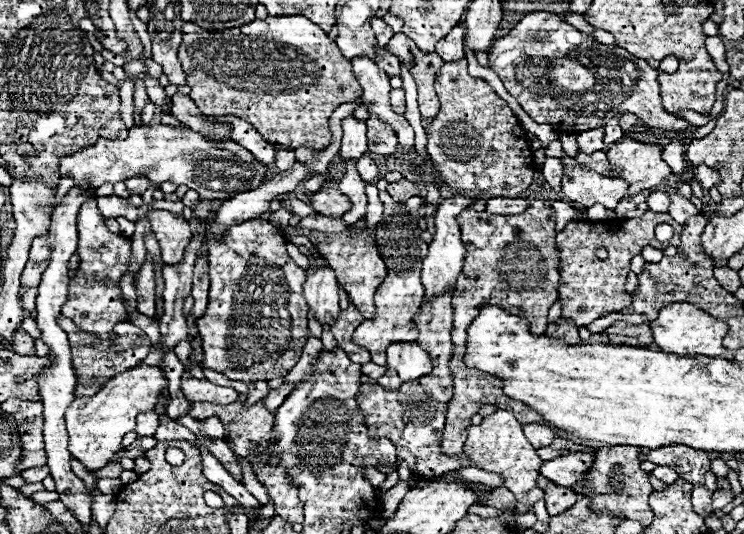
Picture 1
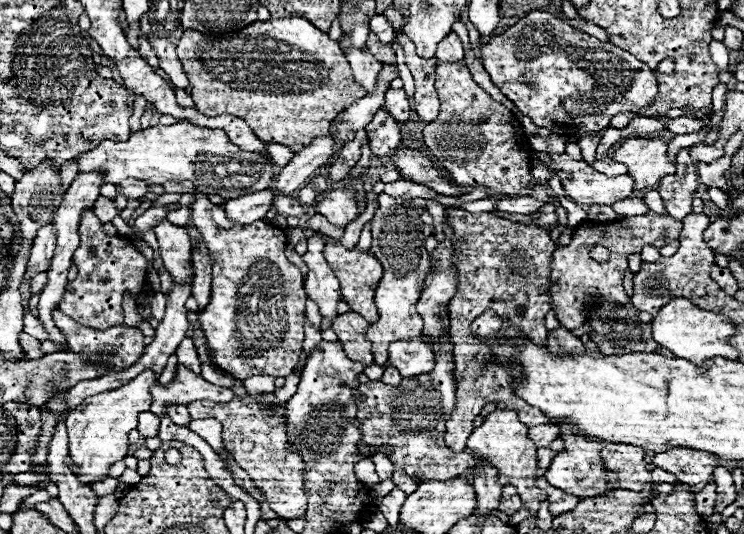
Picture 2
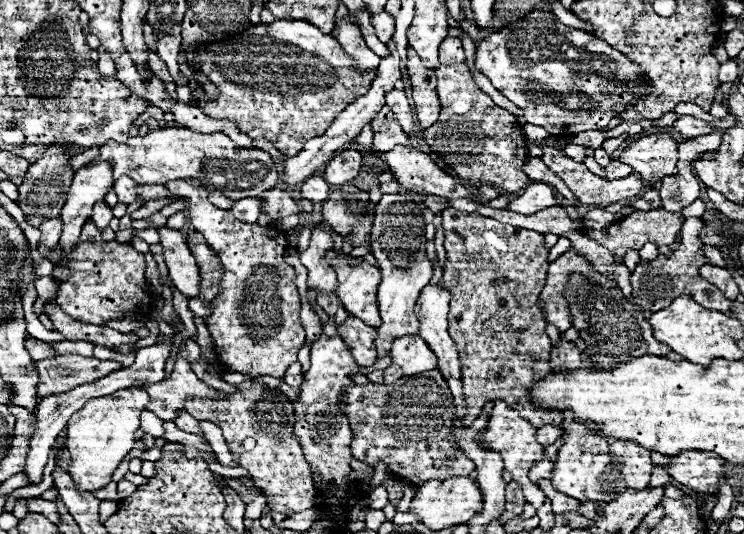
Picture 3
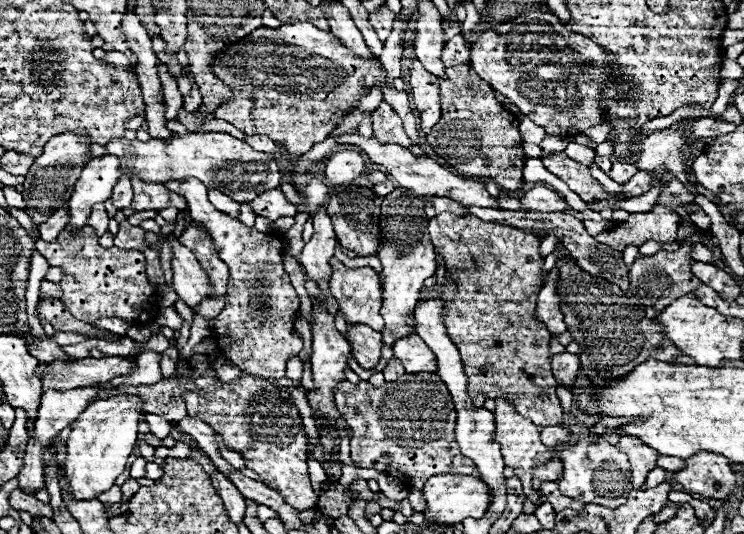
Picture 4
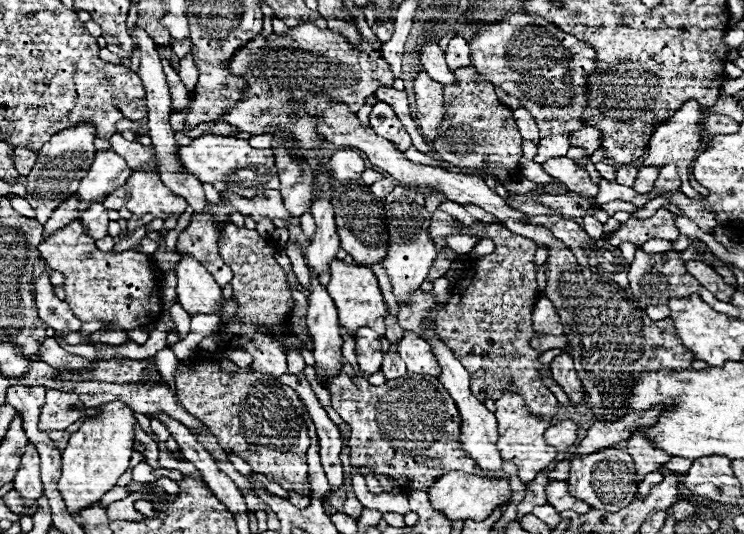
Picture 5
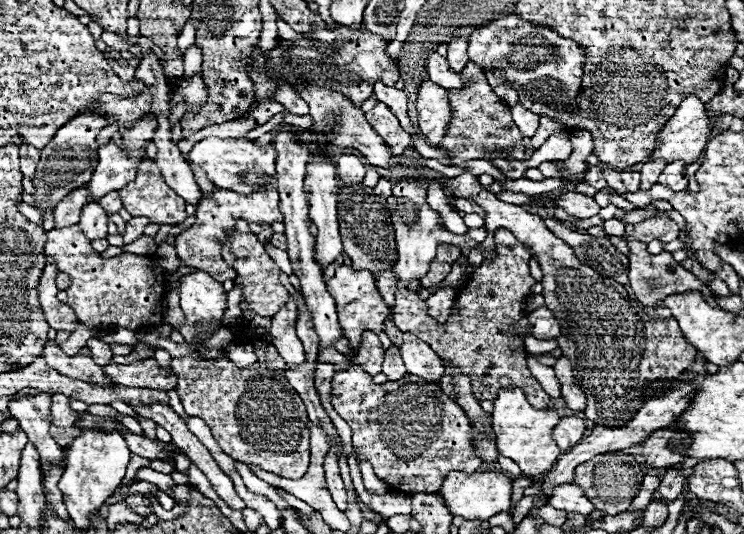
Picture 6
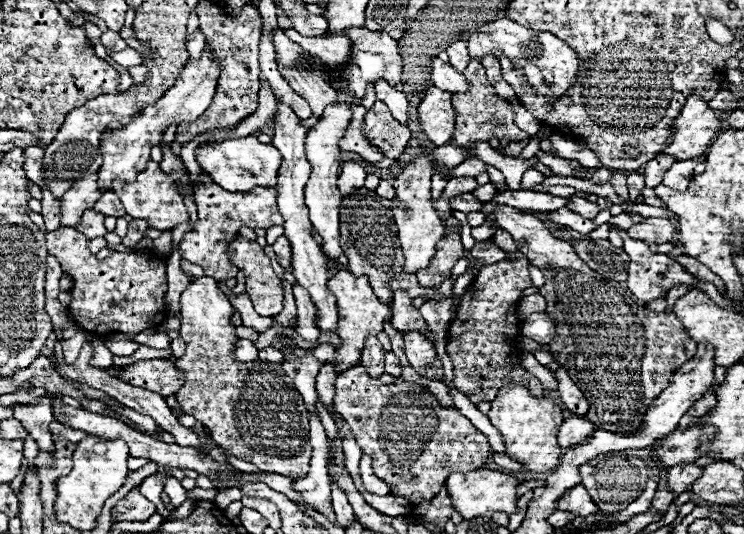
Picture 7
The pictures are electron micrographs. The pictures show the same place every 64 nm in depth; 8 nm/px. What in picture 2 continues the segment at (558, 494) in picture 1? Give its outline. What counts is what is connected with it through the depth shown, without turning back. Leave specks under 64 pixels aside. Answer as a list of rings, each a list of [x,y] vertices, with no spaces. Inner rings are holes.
[[[544,476],[536,478],[536,486],[542,488],[542,490],[548,494],[548,506],[550,506],[550,514],[552,514],[552,516],[558,516],[560,512],[570,512],[572,508],[576,508],[578,500],[580,500],[580,498],[576,498],[576,496],[566,494],[566,492],[560,490],[560,488],[550,486],[548,480],[544,480]]]

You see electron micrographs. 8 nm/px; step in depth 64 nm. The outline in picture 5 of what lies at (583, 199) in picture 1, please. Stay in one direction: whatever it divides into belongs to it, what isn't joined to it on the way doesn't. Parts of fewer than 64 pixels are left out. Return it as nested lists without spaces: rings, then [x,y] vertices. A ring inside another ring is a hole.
[[[562,156],[562,158],[550,158],[548,162],[542,164],[542,168],[558,178],[562,184],[566,184],[566,188],[570,192],[576,192],[578,196],[586,198],[586,200],[594,200],[596,194],[598,194],[598,186],[590,180],[588,172],[584,166],[572,162],[570,158]],[[640,168],[640,174],[636,176],[636,180],[632,184],[632,190],[636,194],[648,194],[652,190],[656,178],[658,178],[658,172],[660,172],[658,168]]]

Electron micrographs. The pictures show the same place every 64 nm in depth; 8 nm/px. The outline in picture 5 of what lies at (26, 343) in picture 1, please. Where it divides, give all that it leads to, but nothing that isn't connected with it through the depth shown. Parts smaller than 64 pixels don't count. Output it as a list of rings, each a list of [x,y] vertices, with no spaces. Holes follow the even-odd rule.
[[[46,338],[38,350],[38,360],[44,360],[46,364],[50,364],[52,368],[68,368],[68,370],[80,370],[80,368],[88,368],[90,360],[76,356],[76,354],[68,354],[58,342],[56,338]]]

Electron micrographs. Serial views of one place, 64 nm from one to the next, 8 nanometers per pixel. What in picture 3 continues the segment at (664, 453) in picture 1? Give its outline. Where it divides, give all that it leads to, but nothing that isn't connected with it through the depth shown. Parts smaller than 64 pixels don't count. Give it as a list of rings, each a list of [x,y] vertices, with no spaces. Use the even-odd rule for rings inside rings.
[[[680,452],[662,466],[672,478],[698,494],[718,492],[718,478],[726,476],[724,460],[714,452]]]

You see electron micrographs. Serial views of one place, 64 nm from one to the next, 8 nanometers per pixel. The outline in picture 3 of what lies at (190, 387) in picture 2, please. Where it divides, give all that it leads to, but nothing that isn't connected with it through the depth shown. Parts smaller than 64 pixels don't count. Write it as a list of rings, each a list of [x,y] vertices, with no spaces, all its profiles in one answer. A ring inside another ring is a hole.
[[[178,356],[174,372],[168,380],[162,380],[158,384],[144,384],[144,390],[150,394],[148,410],[154,412],[160,420],[174,420],[176,412],[184,408],[188,396],[202,396],[214,400],[226,396],[226,392],[216,390],[196,378],[196,374],[190,370],[190,364],[182,356]]]

